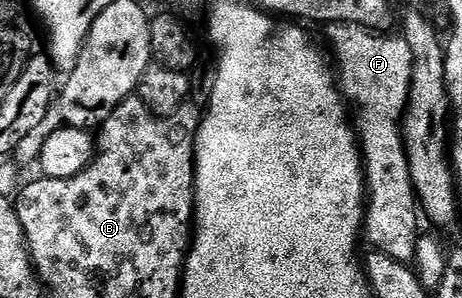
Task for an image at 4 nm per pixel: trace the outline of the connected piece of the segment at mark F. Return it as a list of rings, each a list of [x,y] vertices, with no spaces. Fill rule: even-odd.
[[[329,25],[327,31],[333,44],[332,60],[339,74],[339,88],[344,100],[357,108],[355,132],[361,146],[367,190],[364,236],[367,241],[369,237],[376,252],[385,253],[396,261],[412,262],[419,238],[419,202],[402,143],[402,117],[412,81],[411,47],[401,35],[385,37],[389,35],[359,25]]]

